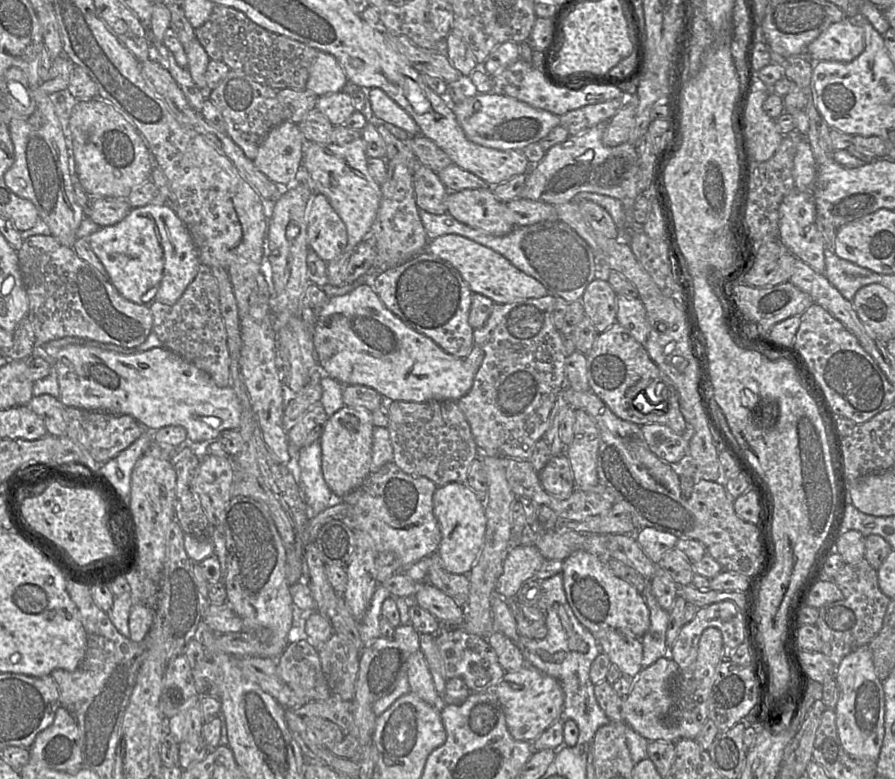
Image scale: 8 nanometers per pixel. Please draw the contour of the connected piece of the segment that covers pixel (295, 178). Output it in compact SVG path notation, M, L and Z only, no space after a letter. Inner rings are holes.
M284 121L269 131L253 162L259 171L277 185L308 185L307 172L302 166L306 144L298 124Z

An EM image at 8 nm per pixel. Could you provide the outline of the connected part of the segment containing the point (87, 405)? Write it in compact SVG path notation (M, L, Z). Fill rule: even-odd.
M68 345L57 350L55 358L58 398L65 406L127 414L150 431L180 425L187 430L187 439L195 442L215 440L223 430L239 428L242 407L233 387L219 387L207 373L165 347L127 355L98 347Z

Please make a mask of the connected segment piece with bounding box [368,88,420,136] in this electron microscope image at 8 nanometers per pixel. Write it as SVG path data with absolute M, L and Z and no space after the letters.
M372 88L368 91L368 97L375 117L403 129L411 136L420 135L414 119L384 91Z

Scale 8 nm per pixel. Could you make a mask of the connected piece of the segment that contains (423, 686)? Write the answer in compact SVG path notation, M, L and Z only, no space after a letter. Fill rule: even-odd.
M421 651L409 658L407 681L410 686L409 692L439 709L444 706L444 693L441 697L437 695L429 665Z

